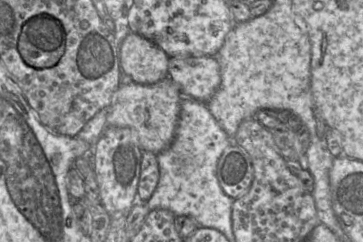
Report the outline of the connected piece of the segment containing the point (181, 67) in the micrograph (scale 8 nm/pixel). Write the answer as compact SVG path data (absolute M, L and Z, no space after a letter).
M170 56L168 77L177 83L185 97L191 97L206 104L220 86L220 65L214 56Z

